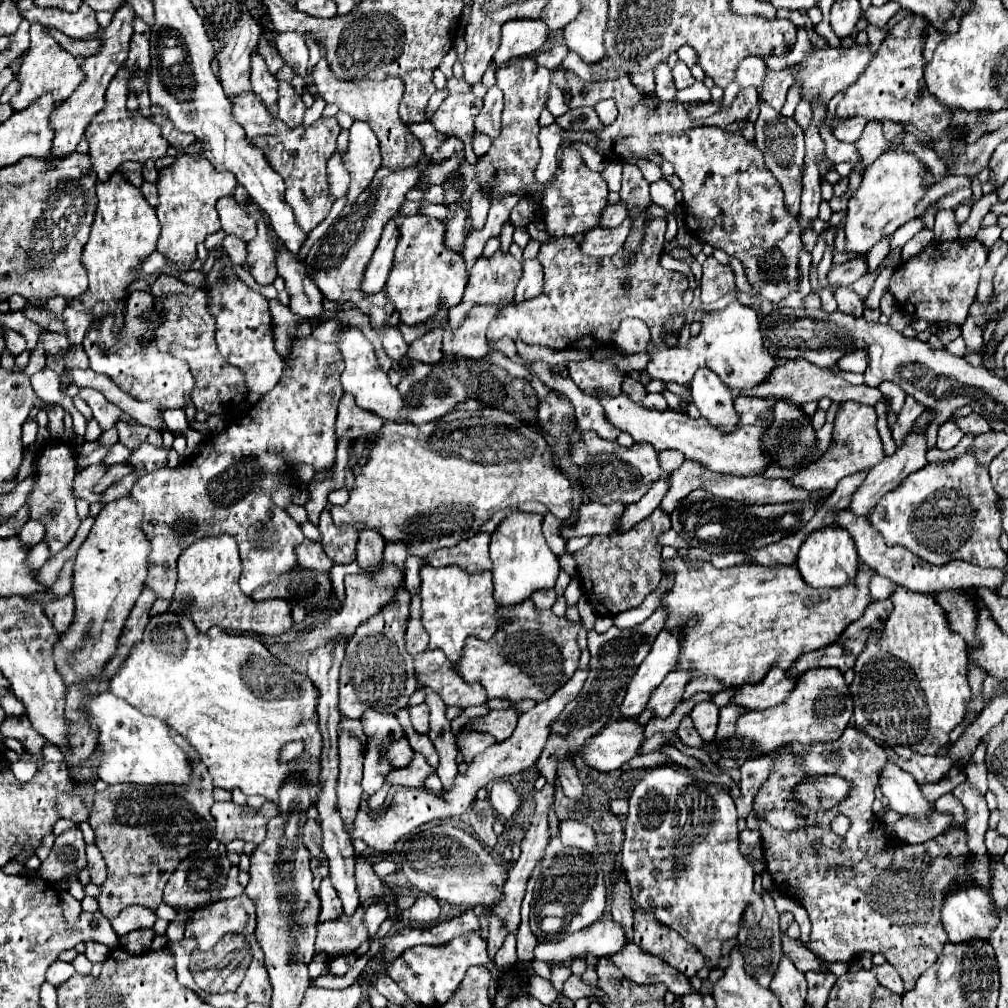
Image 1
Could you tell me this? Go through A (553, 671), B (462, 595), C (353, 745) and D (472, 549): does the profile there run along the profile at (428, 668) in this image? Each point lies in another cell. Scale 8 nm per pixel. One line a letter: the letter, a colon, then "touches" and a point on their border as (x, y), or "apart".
A: touches (471, 682)
B: touches (444, 654)
C: apart
D: apart

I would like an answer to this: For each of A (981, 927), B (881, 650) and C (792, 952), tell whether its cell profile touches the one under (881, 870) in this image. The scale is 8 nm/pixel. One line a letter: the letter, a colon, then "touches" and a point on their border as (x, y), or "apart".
A: touches (942, 907)
B: touches (874, 740)
C: touches (812, 951)

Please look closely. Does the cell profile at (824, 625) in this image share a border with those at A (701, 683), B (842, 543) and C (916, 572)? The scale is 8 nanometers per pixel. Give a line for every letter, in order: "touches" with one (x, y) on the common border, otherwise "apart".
A: touches (712, 676)
B: touches (825, 587)
C: touches (869, 566)

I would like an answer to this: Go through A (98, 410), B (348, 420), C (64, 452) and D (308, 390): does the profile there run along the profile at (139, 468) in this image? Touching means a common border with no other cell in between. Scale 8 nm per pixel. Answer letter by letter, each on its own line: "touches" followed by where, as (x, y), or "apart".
A: apart
B: apart
C: apart
D: touches (151, 470)

